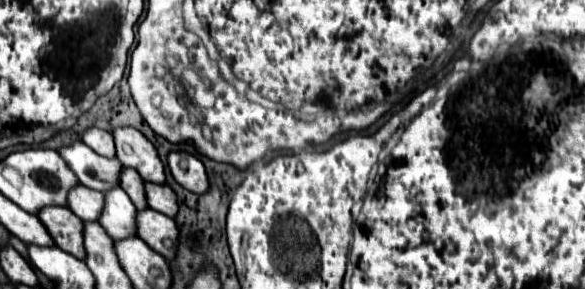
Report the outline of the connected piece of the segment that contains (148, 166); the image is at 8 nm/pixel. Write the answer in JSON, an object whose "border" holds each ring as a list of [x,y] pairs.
{"border":[[[117,127],[113,131],[117,145],[117,159],[123,165],[131,165],[145,181],[165,183],[165,167],[159,159],[153,143],[133,127]]]}

